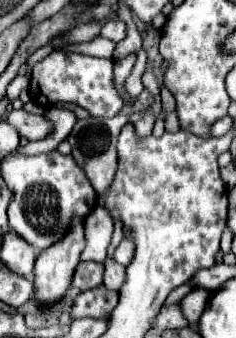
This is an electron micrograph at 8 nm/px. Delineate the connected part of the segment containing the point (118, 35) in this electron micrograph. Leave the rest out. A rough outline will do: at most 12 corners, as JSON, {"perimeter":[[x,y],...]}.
{"perimeter":[[102,22],[100,38],[120,42],[124,22]]}

